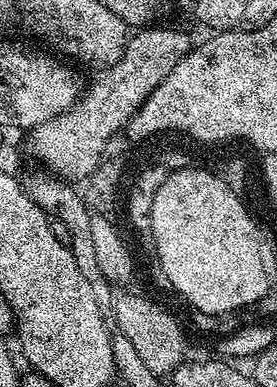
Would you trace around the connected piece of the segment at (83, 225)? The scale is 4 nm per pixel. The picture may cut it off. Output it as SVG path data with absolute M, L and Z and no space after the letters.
M34 167L31 173L21 174L22 189L36 203L36 207L47 211L56 211L56 218L65 224L66 230L71 235L69 245L72 251L72 259L76 259L76 267L88 279L88 287L92 287L92 295L96 295L96 303L106 307L113 302L116 293L112 288L112 282L100 271L100 263L96 263L96 243L92 239L92 212L86 205L83 194L78 189L74 190L69 180L54 176L53 173L41 168Z

